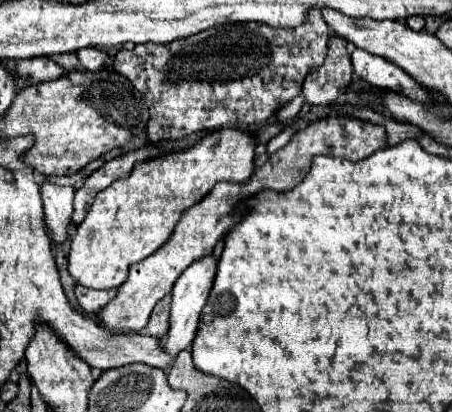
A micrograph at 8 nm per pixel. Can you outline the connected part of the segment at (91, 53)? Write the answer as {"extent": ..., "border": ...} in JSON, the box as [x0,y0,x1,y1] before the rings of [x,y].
{"extent":[77,48,109,72],"border":[[[83,48],[77,52],[79,56],[79,62],[85,70],[91,70],[91,72],[99,72],[99,70],[105,70],[109,66],[109,54],[99,50],[99,48]]]}

